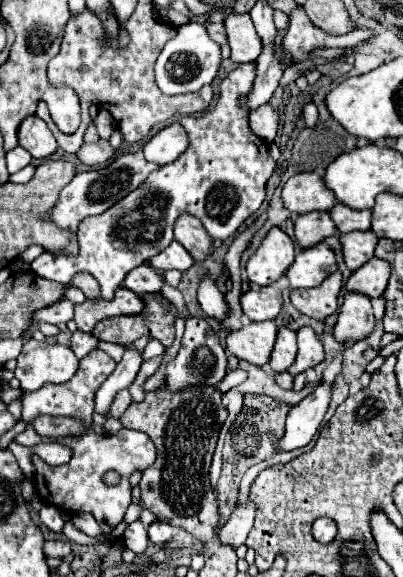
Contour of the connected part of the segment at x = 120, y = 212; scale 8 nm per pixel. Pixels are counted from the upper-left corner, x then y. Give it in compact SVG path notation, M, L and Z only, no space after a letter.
M256 62L240 64L226 74L214 108L180 118L188 134L186 152L172 164L154 170L134 192L104 214L86 218L78 230L80 256L54 258L50 252L42 252L32 262L34 272L56 282L70 282L76 272L90 272L100 282L100 298L112 300L132 268L148 262L174 240L174 224L181 213L196 216L214 240L232 236L262 206L266 182L276 168L268 154L268 142L258 138L248 126L250 110L240 104L240 98L250 94L254 78Z

